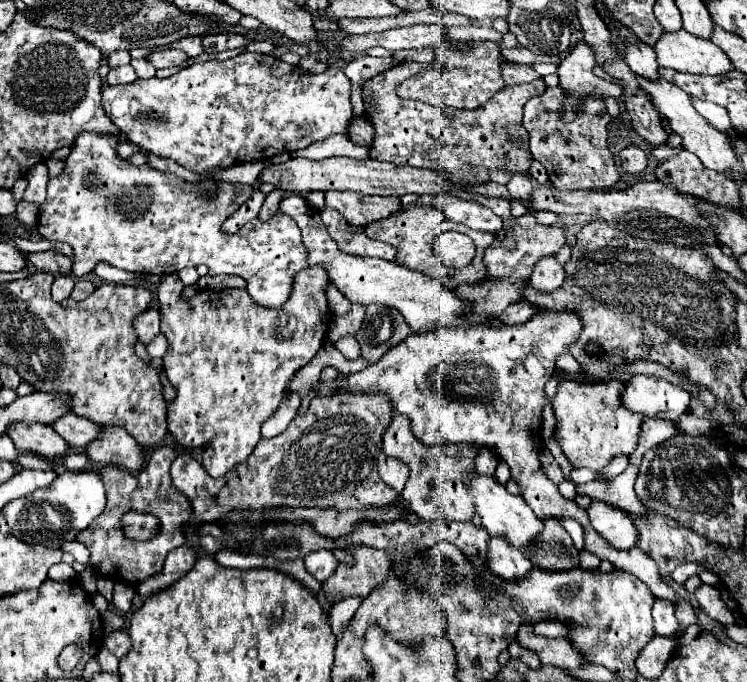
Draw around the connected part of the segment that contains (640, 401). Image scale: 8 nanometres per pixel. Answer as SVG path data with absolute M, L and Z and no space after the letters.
M635 374L623 382L621 404L627 410L643 414L647 418L675 420L677 416L687 412L691 396L663 378Z

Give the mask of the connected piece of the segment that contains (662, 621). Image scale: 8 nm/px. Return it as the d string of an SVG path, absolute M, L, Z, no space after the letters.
M657 600L653 604L653 628L655 628L655 634L675 638L675 626L677 626L675 606L671 606L671 602L667 602L667 600Z

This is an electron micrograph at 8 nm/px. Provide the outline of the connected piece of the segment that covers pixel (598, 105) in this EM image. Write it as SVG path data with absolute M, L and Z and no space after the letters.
M547 88L543 94L527 102L521 124L529 132L529 150L533 158L545 166L551 184L557 189L609 190L619 182L621 174L615 166L615 156L607 144L607 124L611 122L611 116L607 114L603 96L583 96L573 122L565 122L561 118L561 108L567 98L571 98L567 90Z

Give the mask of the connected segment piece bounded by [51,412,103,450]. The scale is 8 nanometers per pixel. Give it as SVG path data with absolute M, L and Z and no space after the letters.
M73 412L59 418L59 422L53 422L51 426L75 450L85 450L85 446L89 442L93 442L95 438L99 438L101 432L103 432L101 424L93 424L91 420L81 418L77 414L73 414Z

